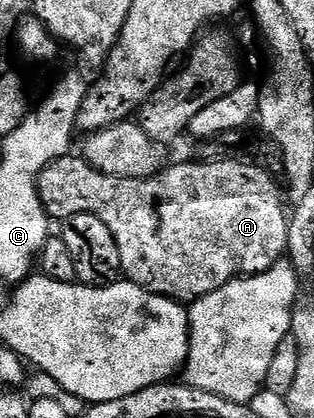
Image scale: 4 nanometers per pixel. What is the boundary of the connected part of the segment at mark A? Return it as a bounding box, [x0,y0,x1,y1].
[39,156,289,304]

